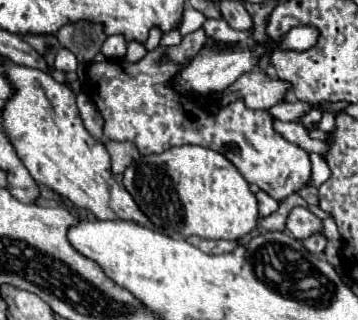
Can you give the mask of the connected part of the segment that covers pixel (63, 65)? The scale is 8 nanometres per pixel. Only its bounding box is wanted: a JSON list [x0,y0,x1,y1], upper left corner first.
[55,49,77,71]

